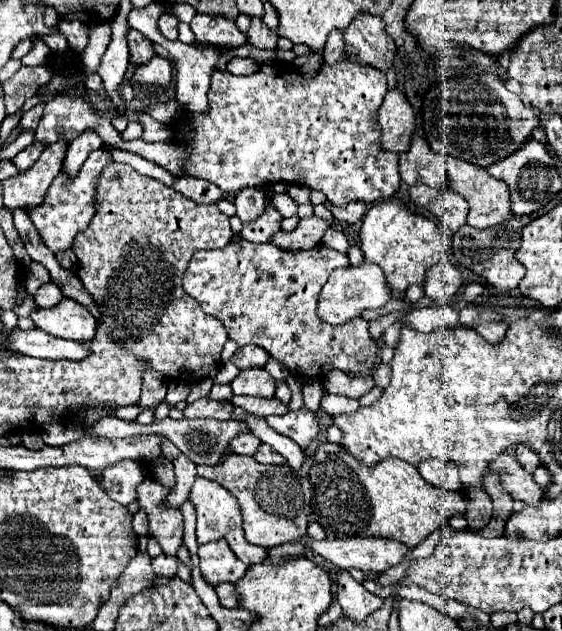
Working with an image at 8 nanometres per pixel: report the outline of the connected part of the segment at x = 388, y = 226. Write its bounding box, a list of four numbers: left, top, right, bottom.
[359,200,447,292]

